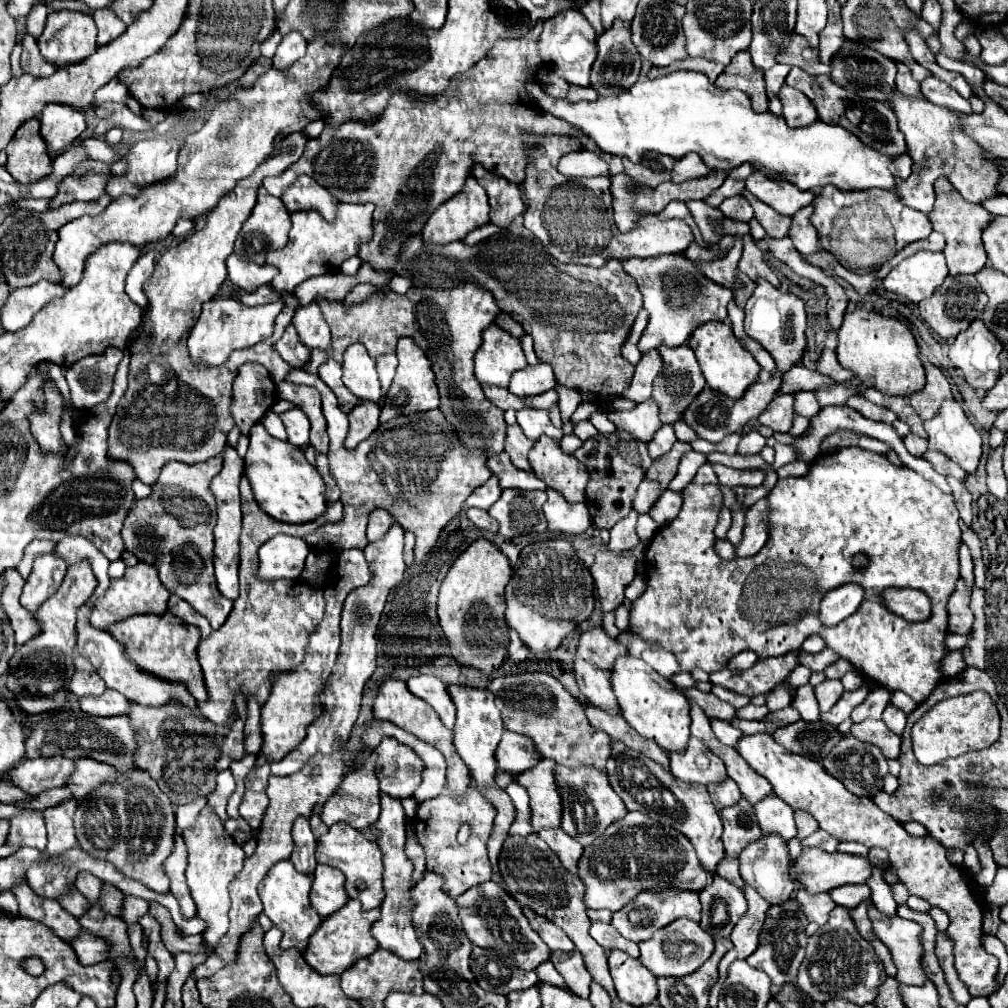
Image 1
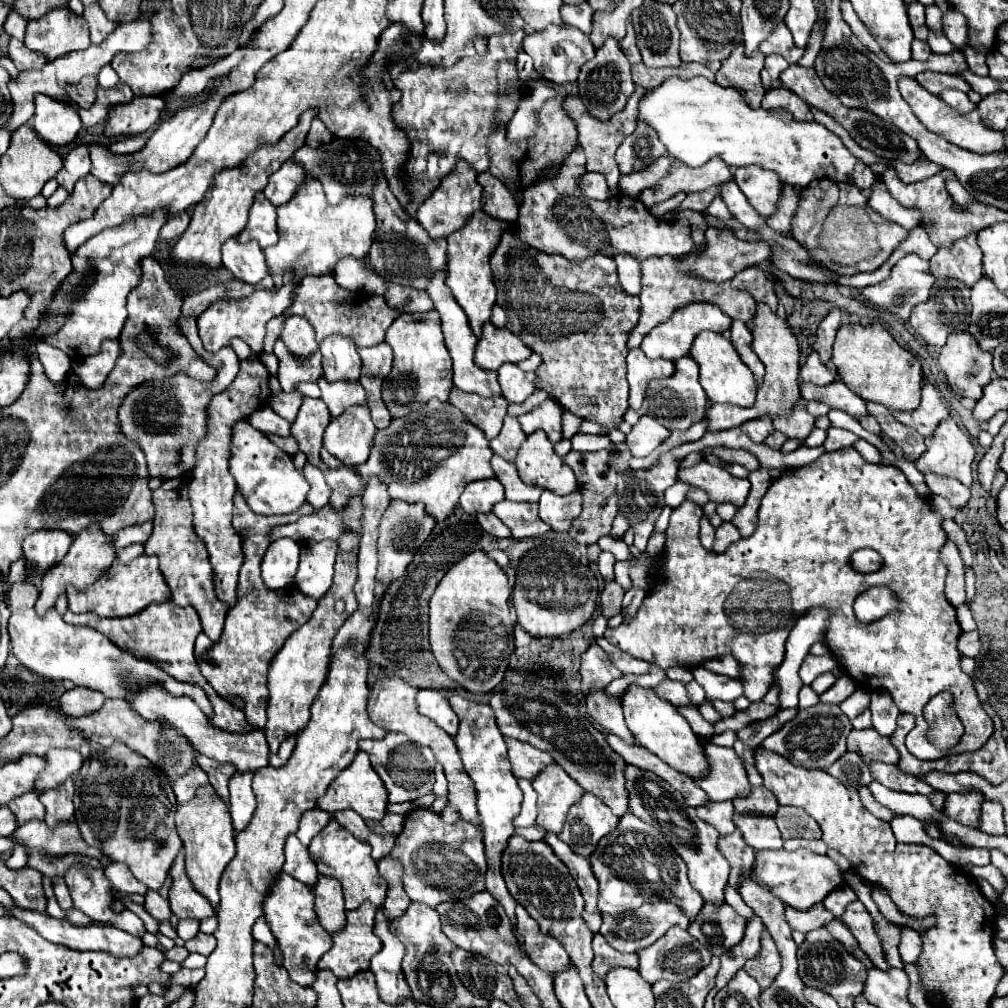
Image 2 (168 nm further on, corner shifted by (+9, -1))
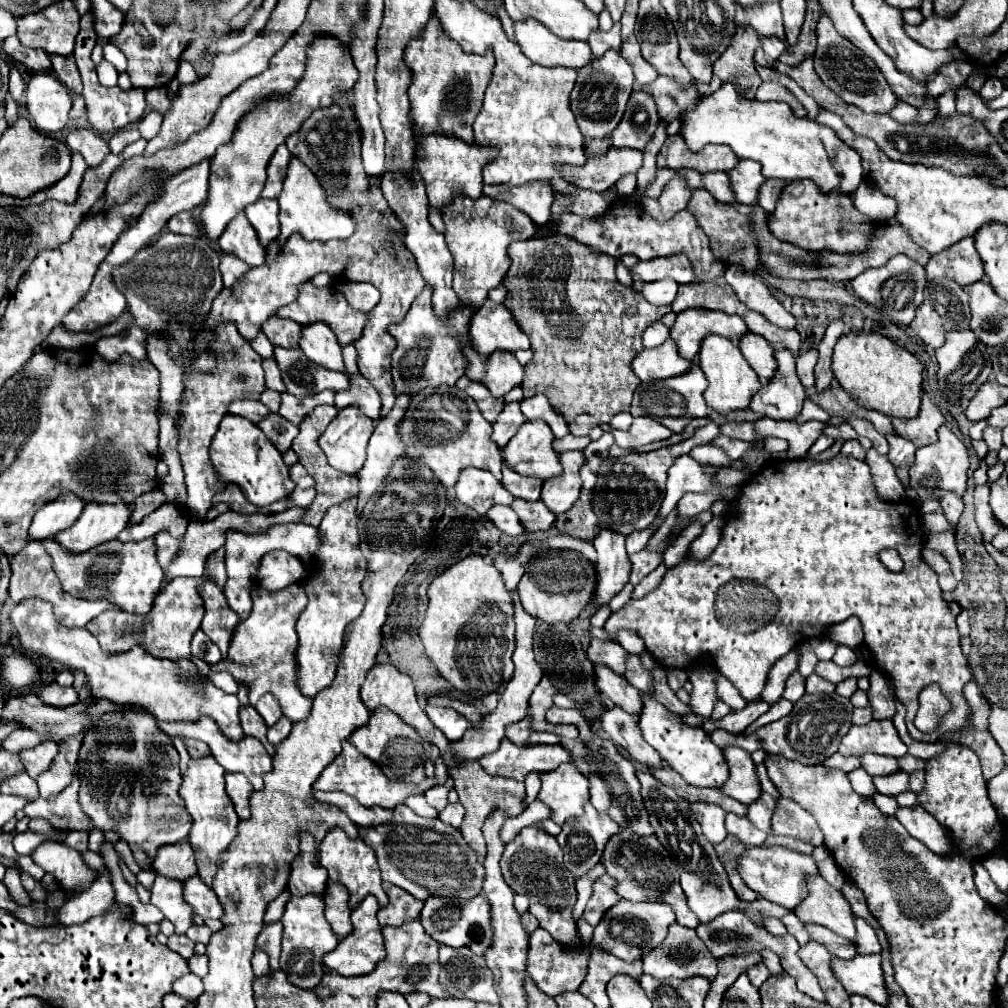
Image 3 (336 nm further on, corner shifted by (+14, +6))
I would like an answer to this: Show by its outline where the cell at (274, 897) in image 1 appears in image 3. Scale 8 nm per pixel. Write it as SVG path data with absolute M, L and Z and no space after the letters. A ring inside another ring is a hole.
M318 895L290 897L284 907L284 915L280 923L284 925L280 969L288 975L290 983L302 989L314 989L322 977L322 955L338 945L338 937L332 933L328 921L324 919L322 899Z

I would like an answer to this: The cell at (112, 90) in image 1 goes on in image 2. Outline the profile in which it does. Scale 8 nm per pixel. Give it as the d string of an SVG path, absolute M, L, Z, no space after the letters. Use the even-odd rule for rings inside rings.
M105 64L105 66L101 68L101 72L97 74L97 80L99 80L99 84L101 84L103 88L113 88L113 86L119 82L119 76L117 76L115 70L111 68L111 64Z

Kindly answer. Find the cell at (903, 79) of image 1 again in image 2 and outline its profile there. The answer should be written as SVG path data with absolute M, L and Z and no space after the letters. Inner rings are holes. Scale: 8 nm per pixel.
M901 76L899 78L899 92L901 96L909 102L909 106L913 108L915 116L935 134L941 134L945 136L949 142L961 146L961 148L967 148L971 152L977 152L977 154L991 154L991 152L1001 152L1005 150L1005 136L1003 132L997 132L997 130L989 130L983 126L981 118L979 118L979 110L975 112L969 112L969 114L959 114L957 110L953 110L947 102L943 102L939 96L927 92L915 78L909 78L909 76Z

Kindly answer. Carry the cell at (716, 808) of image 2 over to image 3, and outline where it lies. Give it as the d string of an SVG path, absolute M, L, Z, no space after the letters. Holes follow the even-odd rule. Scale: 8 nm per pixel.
M692 803L690 805L694 817L698 819L698 823L702 825L702 831L706 835L706 839L716 845L726 837L726 829L724 829L724 817L726 811L720 805L714 803Z

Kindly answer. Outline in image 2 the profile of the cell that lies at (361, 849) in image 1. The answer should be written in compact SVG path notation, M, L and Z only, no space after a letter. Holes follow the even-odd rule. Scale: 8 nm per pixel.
M331 820L317 834L317 838L313 838L309 852L311 852L313 860L317 862L317 868L323 876L337 878L341 882L347 910L359 908L365 900L373 902L377 908L381 908L385 904L387 882L377 872L377 860L371 858L371 848L365 842L357 842L357 838L353 838L353 834L349 834L349 830L341 828L335 820Z

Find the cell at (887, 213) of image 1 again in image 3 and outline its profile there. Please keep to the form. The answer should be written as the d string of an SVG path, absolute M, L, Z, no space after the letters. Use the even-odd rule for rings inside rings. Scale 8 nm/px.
M810 179L792 181L782 189L776 211L768 215L768 227L780 241L804 247L806 251L828 249L836 253L864 253L872 239L872 223L852 207L850 195L840 191L822 193Z

